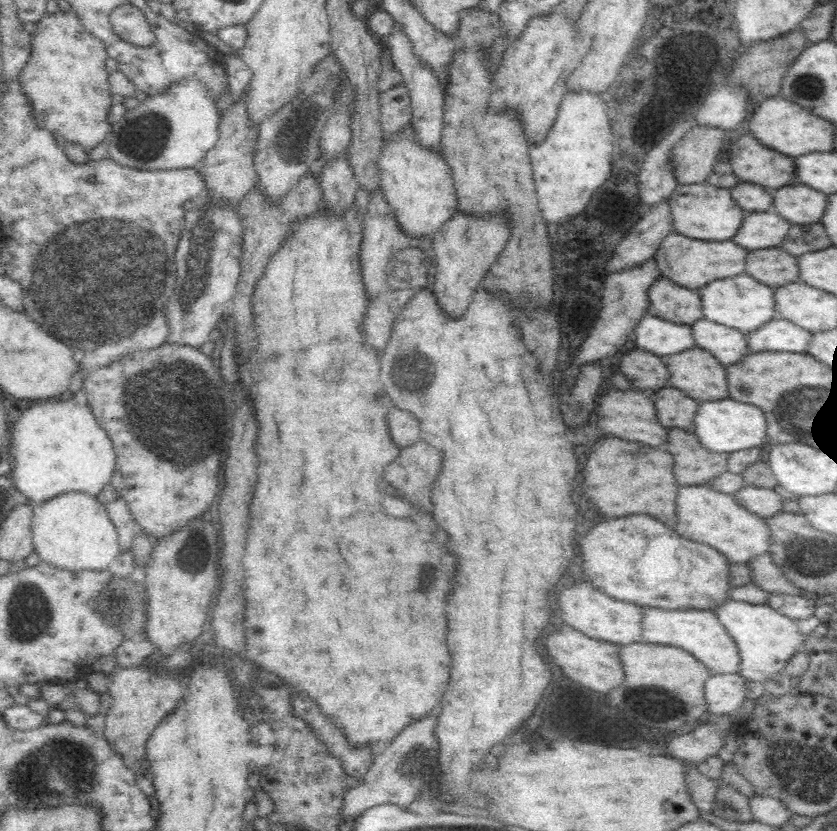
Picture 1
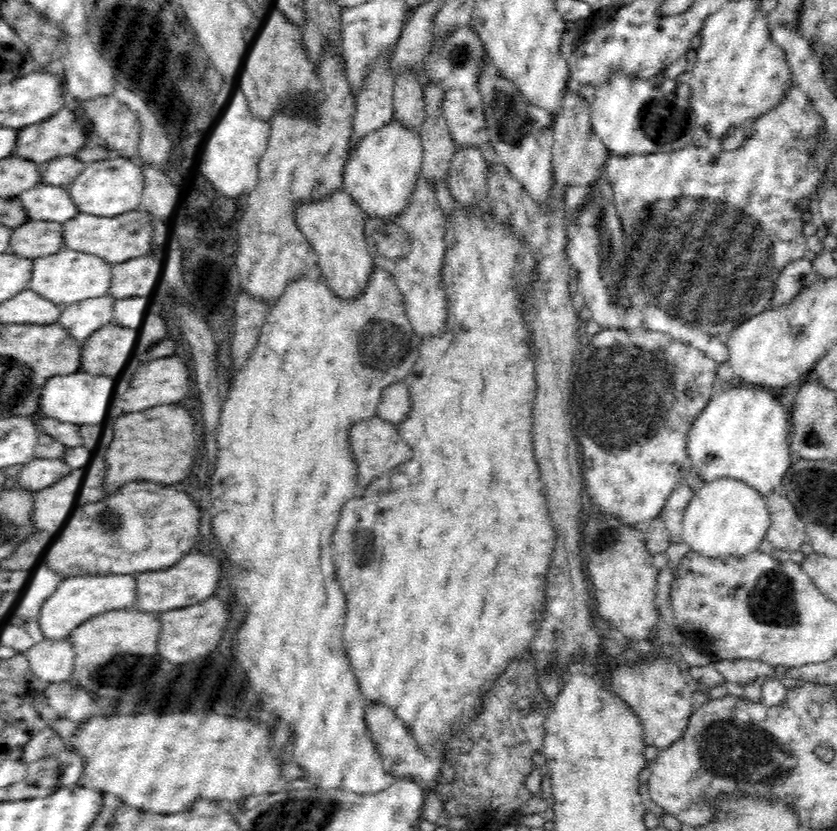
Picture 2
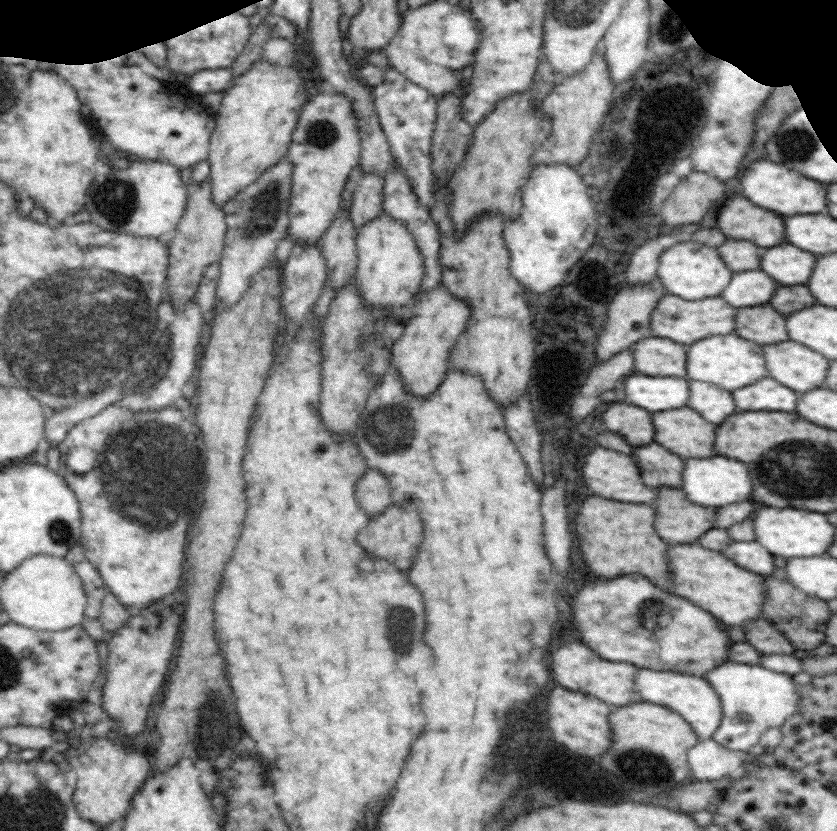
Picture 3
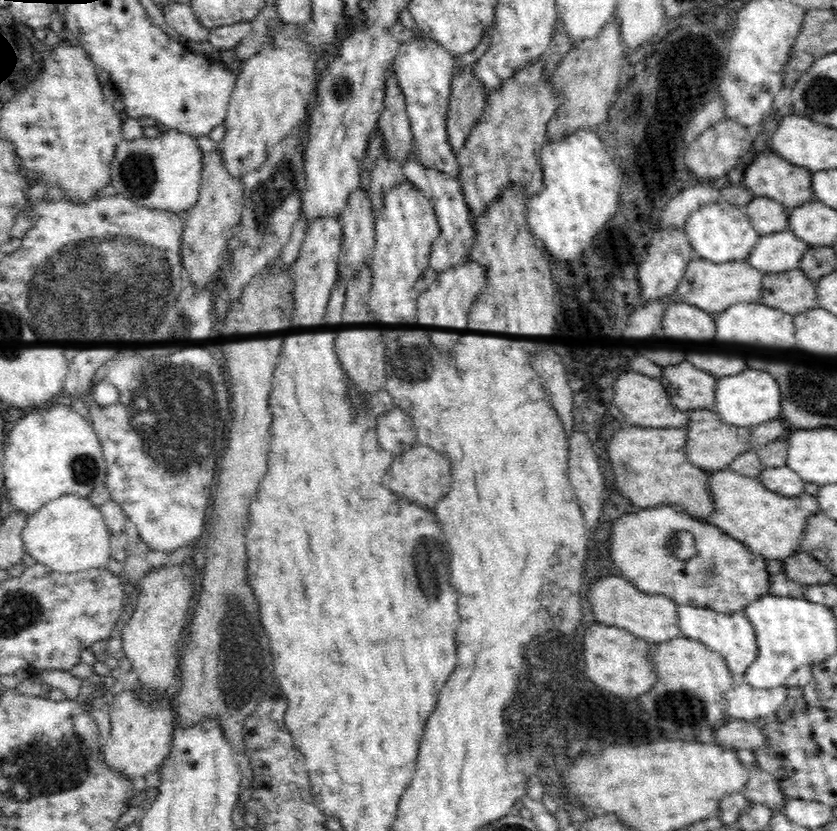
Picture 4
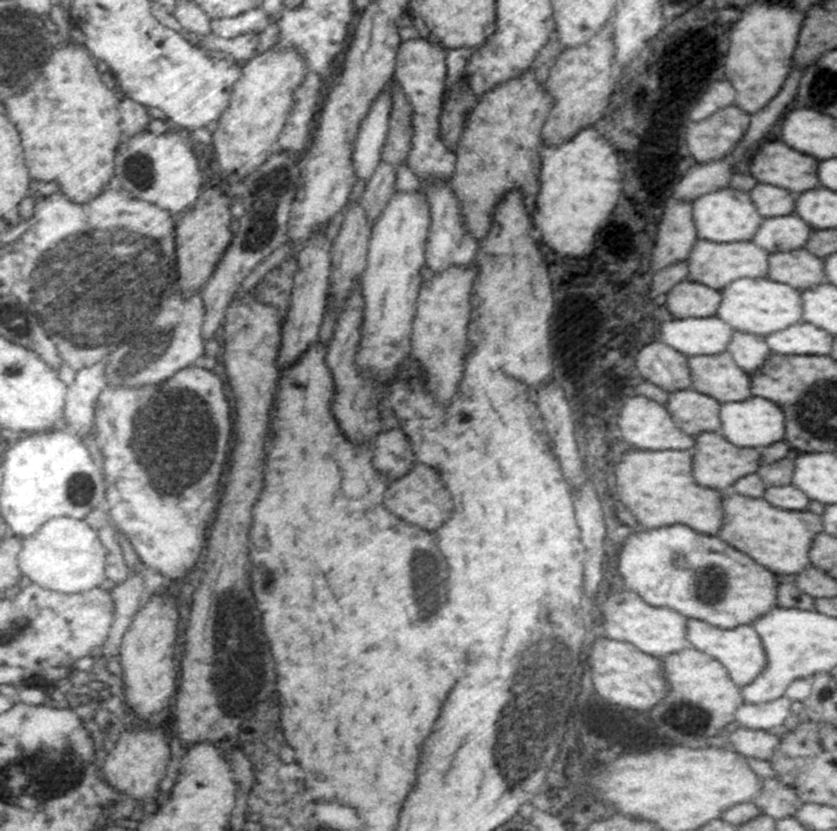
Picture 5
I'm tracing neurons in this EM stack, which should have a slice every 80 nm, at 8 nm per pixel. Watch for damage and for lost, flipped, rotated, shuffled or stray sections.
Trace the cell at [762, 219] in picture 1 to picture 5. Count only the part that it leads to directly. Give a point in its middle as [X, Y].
[786, 233]

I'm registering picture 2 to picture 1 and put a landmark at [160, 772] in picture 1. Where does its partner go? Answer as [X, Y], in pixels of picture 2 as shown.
[633, 750]

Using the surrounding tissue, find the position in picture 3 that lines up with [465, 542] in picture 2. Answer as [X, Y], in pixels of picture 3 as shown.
[302, 621]

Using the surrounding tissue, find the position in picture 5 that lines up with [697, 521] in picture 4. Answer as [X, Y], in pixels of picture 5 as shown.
[697, 536]

